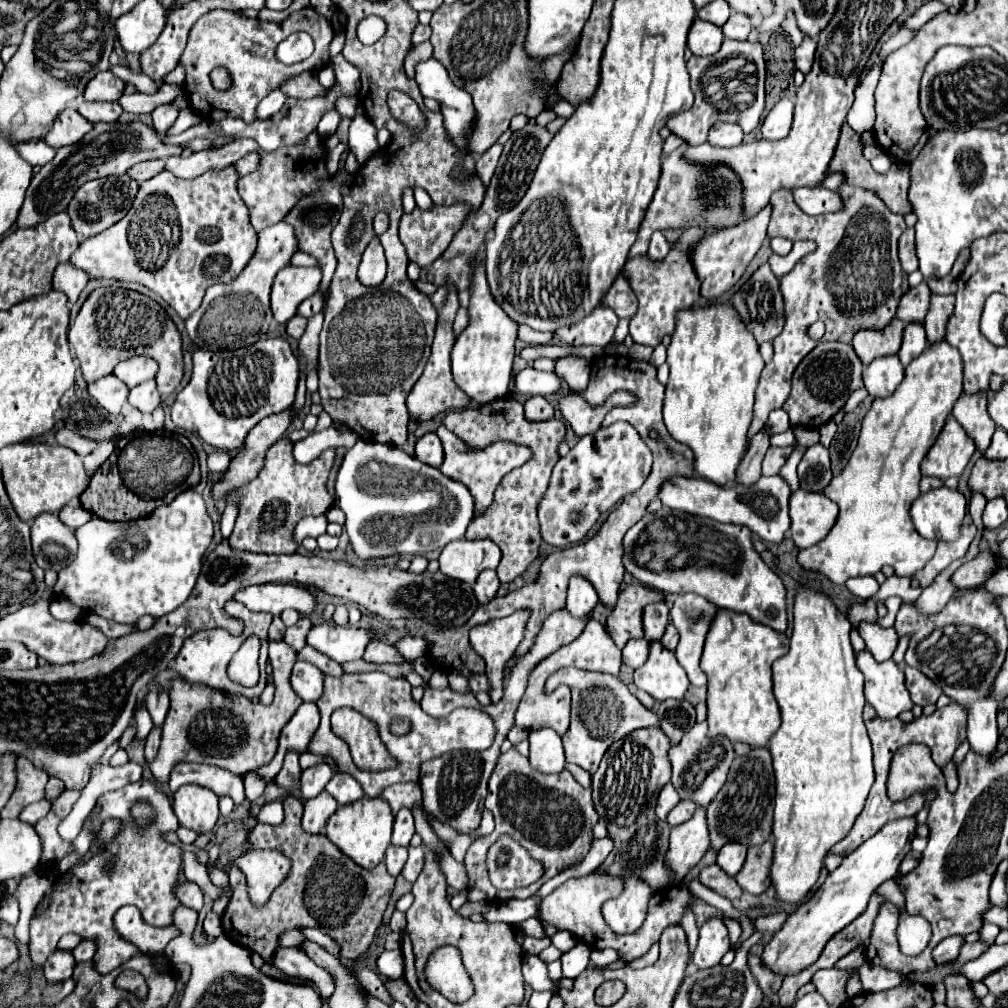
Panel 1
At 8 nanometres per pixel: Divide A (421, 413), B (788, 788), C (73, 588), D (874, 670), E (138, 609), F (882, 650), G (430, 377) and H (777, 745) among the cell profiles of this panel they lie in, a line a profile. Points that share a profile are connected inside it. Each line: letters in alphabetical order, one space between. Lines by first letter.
A G
B H
C E
D
F

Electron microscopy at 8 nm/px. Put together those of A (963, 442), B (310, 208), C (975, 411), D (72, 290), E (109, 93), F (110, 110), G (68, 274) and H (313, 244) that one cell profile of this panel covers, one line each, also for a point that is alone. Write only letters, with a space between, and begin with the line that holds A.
A
B H
C
D G
E
F

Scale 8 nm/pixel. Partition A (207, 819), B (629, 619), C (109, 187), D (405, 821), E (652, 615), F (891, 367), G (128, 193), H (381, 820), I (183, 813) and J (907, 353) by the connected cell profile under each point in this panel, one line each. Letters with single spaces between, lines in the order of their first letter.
A I
B
C G
D
E
F
H
J

